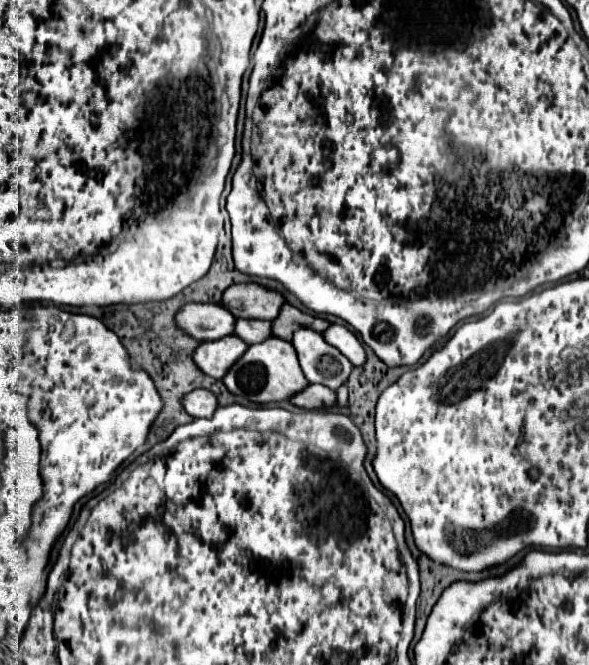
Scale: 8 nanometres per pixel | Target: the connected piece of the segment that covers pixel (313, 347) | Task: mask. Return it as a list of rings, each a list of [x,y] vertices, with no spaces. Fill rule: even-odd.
[[[301,327],[293,333],[291,343],[297,349],[301,369],[309,383],[321,383],[337,391],[347,381],[353,365],[349,365],[333,345],[325,343],[321,333]]]

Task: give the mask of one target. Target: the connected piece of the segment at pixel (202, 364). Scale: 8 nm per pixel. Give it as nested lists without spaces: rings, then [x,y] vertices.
[[[229,335],[225,339],[221,337],[217,341],[199,343],[199,347],[193,353],[193,361],[205,375],[221,379],[229,365],[233,365],[245,353],[245,349],[245,341],[241,341],[235,335]]]

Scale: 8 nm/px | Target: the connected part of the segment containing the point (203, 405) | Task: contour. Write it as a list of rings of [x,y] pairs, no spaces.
[[[195,389],[193,393],[185,393],[181,397],[181,405],[191,417],[207,417],[209,419],[213,415],[213,411],[217,409],[217,399],[207,389]]]

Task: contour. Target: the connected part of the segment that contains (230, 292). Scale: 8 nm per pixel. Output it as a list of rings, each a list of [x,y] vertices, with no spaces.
[[[237,283],[225,289],[221,305],[233,313],[233,317],[267,319],[277,317],[283,297],[277,291],[269,291],[257,283]]]

